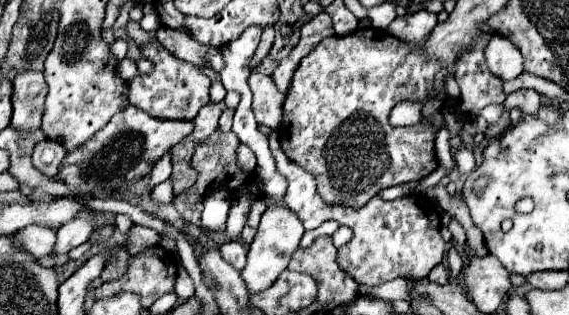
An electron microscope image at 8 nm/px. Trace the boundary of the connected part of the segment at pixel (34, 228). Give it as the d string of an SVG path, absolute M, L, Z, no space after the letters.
M29 225L19 231L17 243L37 259L49 257L53 255L53 247L55 247L55 231L41 225Z

